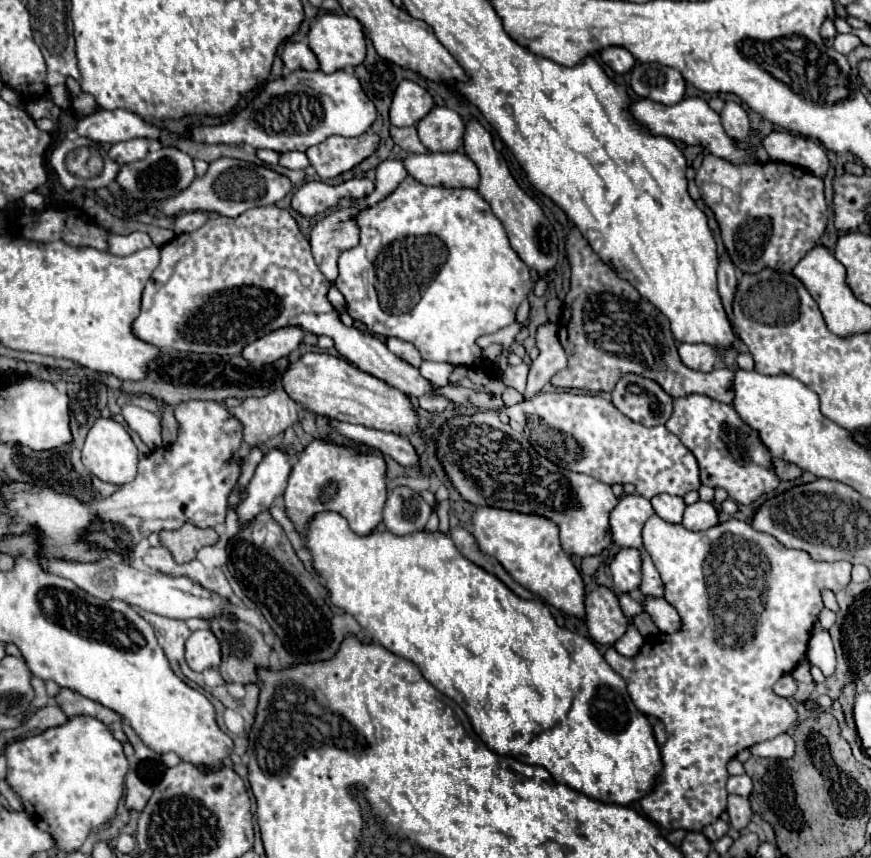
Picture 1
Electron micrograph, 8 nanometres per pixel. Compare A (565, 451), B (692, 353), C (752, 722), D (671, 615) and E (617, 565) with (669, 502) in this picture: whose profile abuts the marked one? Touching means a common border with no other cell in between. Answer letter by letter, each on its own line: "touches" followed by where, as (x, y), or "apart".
A: touches (666, 493)
B: apart
C: touches (665, 520)
D: apart
E: apart

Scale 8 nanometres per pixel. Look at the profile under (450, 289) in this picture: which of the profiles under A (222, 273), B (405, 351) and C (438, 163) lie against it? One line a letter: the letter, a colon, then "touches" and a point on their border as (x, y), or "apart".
A: touches (369, 332)
B: touches (410, 342)
C: touches (439, 185)

